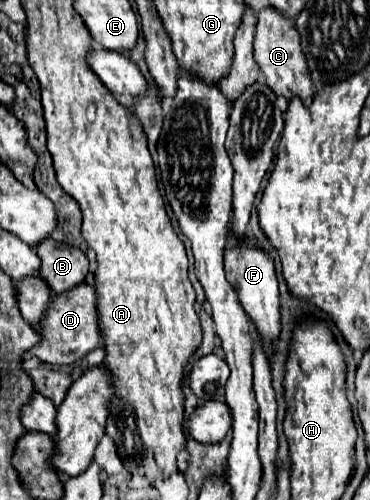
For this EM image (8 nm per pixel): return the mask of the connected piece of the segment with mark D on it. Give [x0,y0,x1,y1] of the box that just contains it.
[22,284,102,364]

